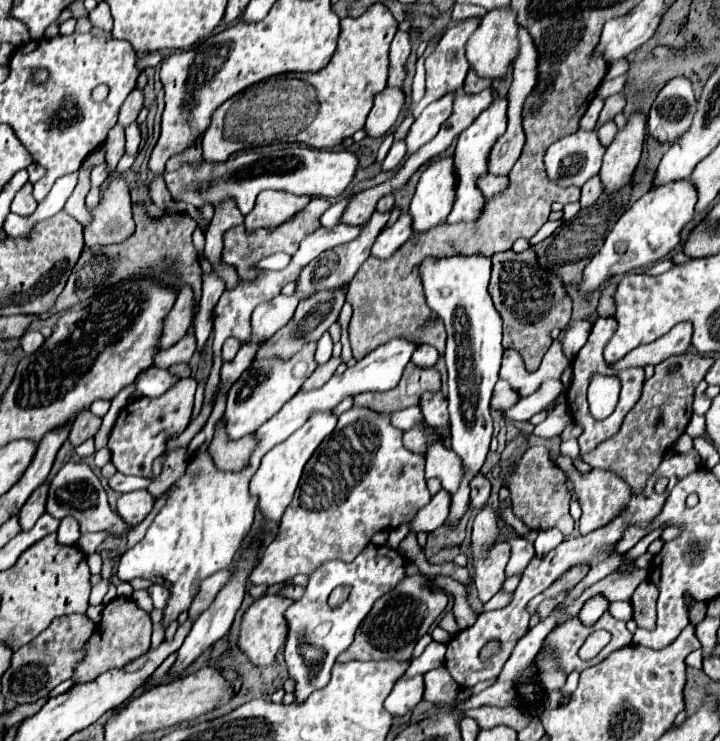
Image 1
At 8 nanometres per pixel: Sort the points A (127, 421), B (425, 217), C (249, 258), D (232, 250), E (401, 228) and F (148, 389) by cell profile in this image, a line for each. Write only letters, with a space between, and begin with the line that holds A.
A
B
C D
E
F

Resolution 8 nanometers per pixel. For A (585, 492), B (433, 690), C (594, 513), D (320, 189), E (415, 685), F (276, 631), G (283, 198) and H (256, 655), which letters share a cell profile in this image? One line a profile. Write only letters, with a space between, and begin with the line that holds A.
A C
B
D
E
F H
G

